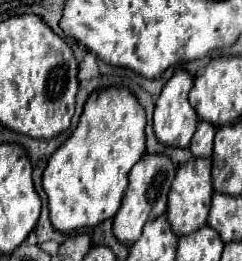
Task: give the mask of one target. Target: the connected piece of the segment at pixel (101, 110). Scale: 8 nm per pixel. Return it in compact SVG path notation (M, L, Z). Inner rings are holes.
M109 87L109 89L101 89L101 91L95 91L95 93L89 95L89 99L87 99L87 103L85 103L85 109L83 109L83 115L81 115L81 119L79 119L77 129L75 129L73 135L49 157L47 167L45 167L45 171L43 171L43 189L45 189L47 199L49 199L49 219L51 219L51 225L53 225L55 231L67 233L67 231L75 231L75 229L81 229L81 227L95 227L95 225L99 225L99 223L111 219L111 217L117 213L117 209L119 209L119 205L121 205L121 199L123 199L123 193L125 193L125 189L127 189L127 185L129 185L127 175L129 175L131 167L145 155L145 123L147 123L145 111L143 111L143 107L139 105L139 101L135 99L135 95L129 93L129 89L125 89L125 87Z

